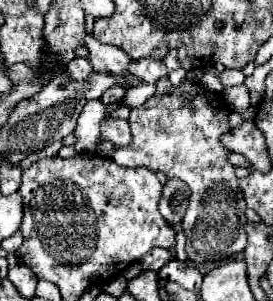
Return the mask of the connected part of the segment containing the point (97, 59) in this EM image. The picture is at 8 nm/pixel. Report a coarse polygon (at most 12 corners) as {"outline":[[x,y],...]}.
{"outline":[[92,34],[84,46],[96,72],[120,76],[124,88],[136,88],[128,72],[132,58],[122,48],[100,44]]}

